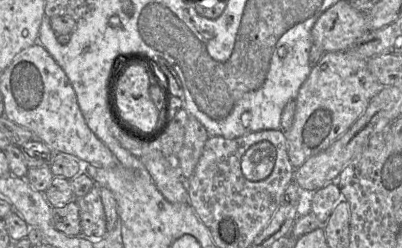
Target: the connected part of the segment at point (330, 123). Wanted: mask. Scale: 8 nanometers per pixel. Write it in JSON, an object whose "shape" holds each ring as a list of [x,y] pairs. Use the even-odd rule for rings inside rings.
{"shape":[[[325,52],[299,89],[295,99],[294,121],[289,130],[284,131],[287,140],[288,157],[296,169],[302,166],[311,156],[325,150],[342,136],[362,115],[369,101],[383,87],[369,71],[367,59],[359,58],[349,52]]]}

